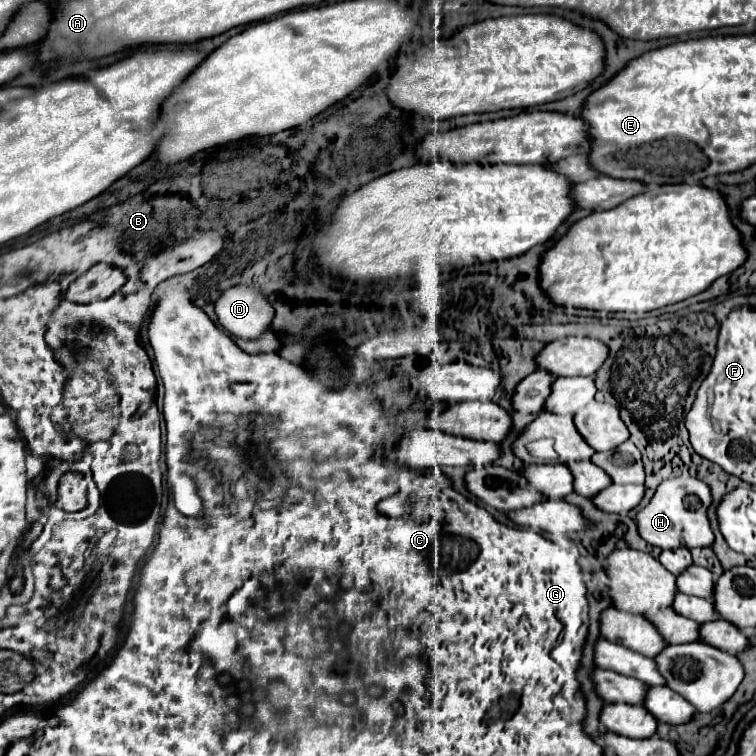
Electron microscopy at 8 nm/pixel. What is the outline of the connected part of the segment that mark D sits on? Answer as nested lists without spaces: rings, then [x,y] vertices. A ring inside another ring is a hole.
[[[239,284],[221,294],[215,302],[215,312],[219,316],[221,326],[237,338],[255,340],[263,332],[271,328],[271,320],[275,316],[269,300],[259,294],[259,290]]]

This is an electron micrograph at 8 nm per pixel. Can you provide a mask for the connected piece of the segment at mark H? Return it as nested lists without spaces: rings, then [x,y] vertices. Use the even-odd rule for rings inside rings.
[[[677,476],[677,478],[663,480],[657,486],[651,502],[643,510],[639,510],[635,516],[639,536],[653,546],[669,548],[669,550],[679,548],[679,546],[687,546],[687,548],[711,546],[713,532],[707,518],[709,504],[711,504],[709,486],[701,482],[699,478]]]

